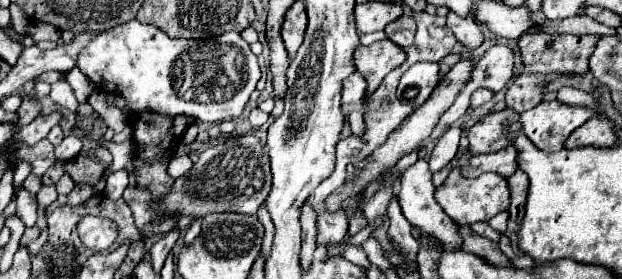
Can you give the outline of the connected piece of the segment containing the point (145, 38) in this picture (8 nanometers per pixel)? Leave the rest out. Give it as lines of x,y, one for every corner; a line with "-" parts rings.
131,19
123,25
117,25
115,29
99,33
83,53
79,53
75,67
101,91
105,93
119,93
125,95
127,107
123,113
129,111
159,111
163,115
191,115
195,119
207,121
207,123
221,123
235,117
241,117
245,111
245,105
249,101
249,95
255,91
257,81
261,79
261,71
257,65
257,57
251,53
249,43
243,41
243,37
237,31
229,31
219,35
219,45
239,45
243,53
247,53
247,85
231,97
231,101
207,101
207,105
199,105
199,101
183,101
183,97
175,97
175,89
171,89
171,61
183,53
183,49
191,49
195,41
189,39
171,39
165,33
159,33
153,25
143,25
137,19

